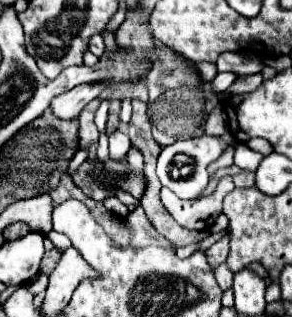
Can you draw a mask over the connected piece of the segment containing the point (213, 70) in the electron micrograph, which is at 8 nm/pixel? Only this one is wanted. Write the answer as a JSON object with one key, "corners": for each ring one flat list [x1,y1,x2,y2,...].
{"corners":[[193,63,193,67,201,77,201,81,213,81,217,75,217,67,213,63]]}

